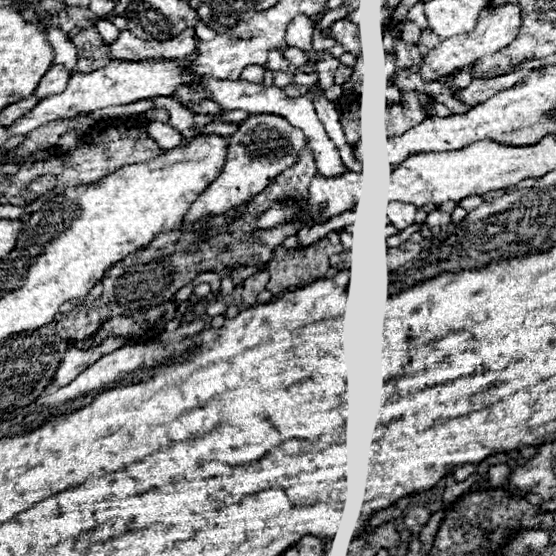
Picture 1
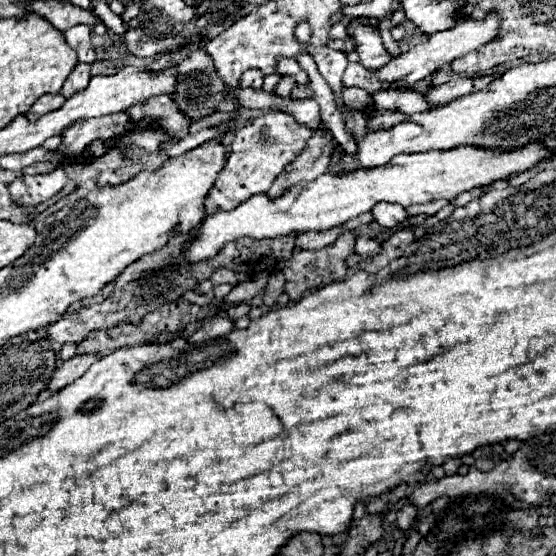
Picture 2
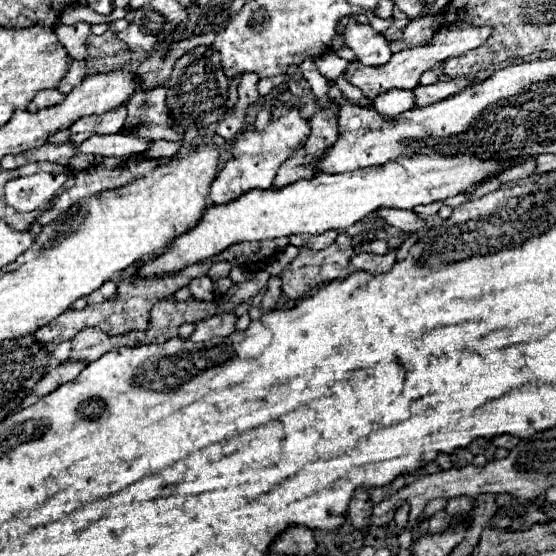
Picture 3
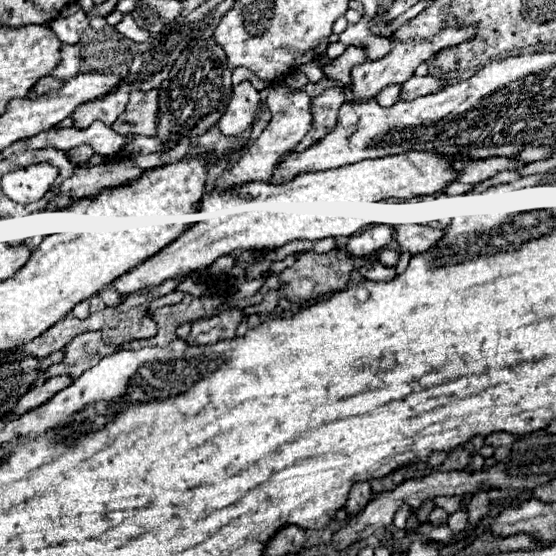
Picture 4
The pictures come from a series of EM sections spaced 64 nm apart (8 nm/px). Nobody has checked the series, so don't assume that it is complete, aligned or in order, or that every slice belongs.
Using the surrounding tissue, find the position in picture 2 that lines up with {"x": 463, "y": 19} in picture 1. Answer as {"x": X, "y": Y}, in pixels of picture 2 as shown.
{"x": 450, "y": 18}

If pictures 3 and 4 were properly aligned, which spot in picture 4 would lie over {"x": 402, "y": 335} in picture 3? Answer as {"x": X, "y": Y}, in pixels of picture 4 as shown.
{"x": 403, "y": 343}

